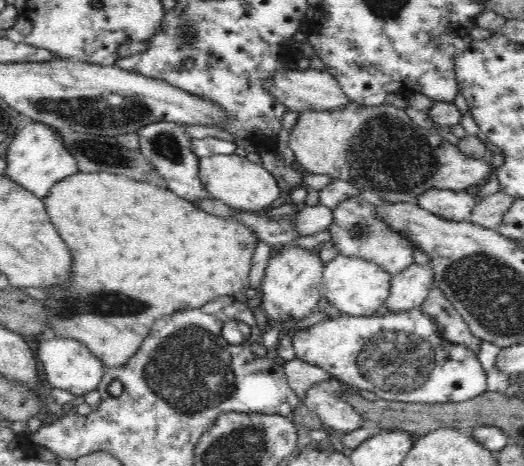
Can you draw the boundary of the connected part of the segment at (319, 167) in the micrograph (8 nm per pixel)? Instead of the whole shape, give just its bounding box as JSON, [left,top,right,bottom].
[289,102,491,203]

